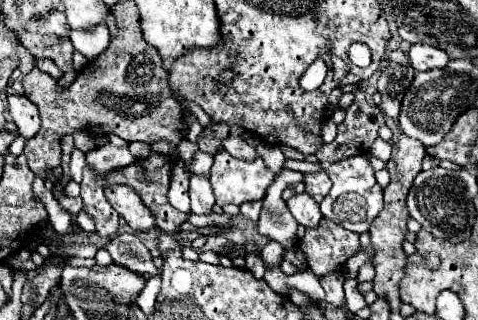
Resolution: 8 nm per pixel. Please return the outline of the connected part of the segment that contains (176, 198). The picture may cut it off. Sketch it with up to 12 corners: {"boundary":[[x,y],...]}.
{"boundary":[[174,156],[168,200],[180,212],[190,212],[188,174]]}

